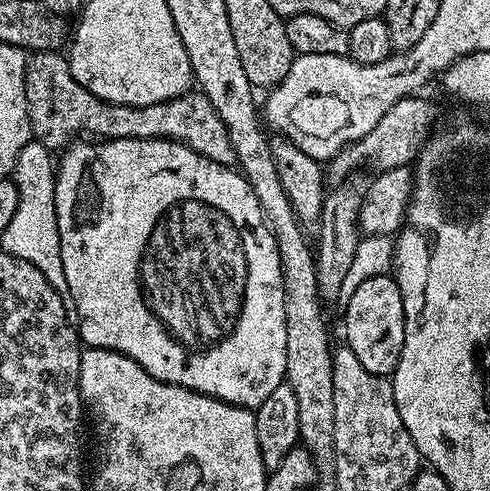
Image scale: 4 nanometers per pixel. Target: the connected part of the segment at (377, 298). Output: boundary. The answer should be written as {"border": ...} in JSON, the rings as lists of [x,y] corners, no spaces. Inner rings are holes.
{"border":[[[386,274],[367,278],[351,294],[351,302],[343,305],[345,311],[344,343],[355,352],[356,358],[364,369],[371,374],[392,377],[399,366],[399,358],[403,350],[405,337],[405,315],[403,314],[403,298],[399,294],[399,286],[392,275]]]}

